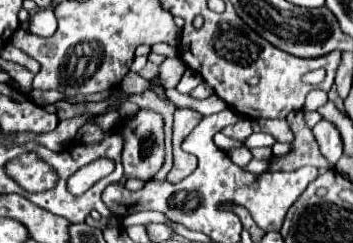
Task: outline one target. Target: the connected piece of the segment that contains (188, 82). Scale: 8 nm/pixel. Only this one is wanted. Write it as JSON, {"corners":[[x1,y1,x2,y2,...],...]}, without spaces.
{"corners":[[187,69,185,75,183,75,183,79,181,79,179,85,177,85,177,91,179,91,179,93,189,93,189,91,191,91,193,87,197,87,201,81,203,81,203,77,201,77,197,71]]}

